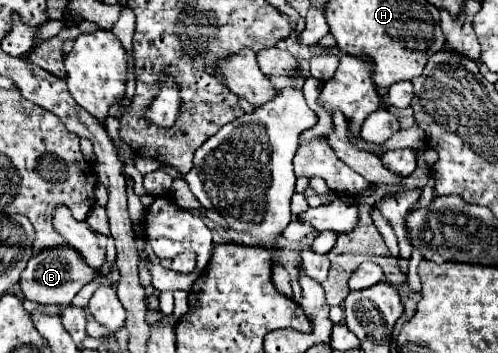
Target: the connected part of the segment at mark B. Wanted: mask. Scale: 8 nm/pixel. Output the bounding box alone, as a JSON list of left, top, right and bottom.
[19,243,99,305]

